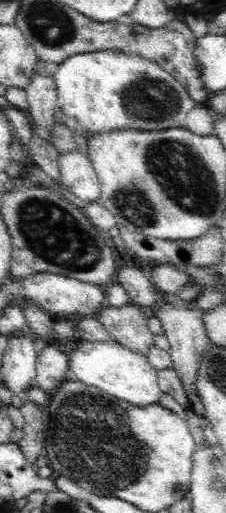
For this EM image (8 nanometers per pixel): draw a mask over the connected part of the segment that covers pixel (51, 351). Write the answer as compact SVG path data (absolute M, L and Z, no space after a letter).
M49 344L38 356L35 385L52 394L69 377L69 358L54 344Z

